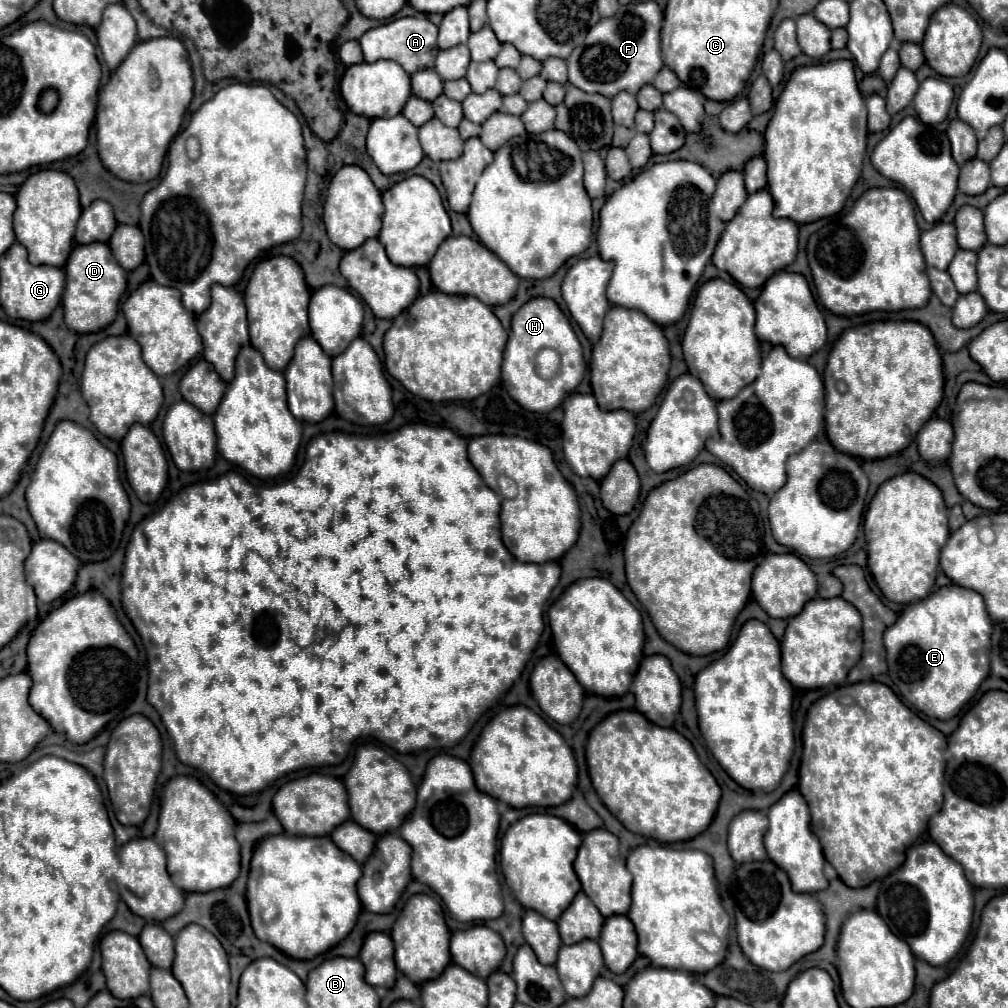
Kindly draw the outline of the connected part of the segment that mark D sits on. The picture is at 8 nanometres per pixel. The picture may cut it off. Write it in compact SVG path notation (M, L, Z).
M106 243L76 245L70 253L64 271L66 271L66 289L62 305L68 329L76 333L96 333L110 325L116 317L118 301L126 291L126 271L116 263L116 259L112 259L108 245Z

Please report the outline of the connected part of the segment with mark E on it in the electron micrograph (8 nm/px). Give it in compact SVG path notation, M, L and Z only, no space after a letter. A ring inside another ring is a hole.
M960 585L940 587L938 591L930 593L924 601L908 605L900 613L898 621L884 633L888 675L892 683L898 687L900 695L918 711L922 711L928 717L948 721L972 699L980 683L990 673L990 635L992 619L986 613L984 599L980 593L964 589Z

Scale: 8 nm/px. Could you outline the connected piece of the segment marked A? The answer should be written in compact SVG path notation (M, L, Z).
M402 17L402 19L394 19L390 23L384 23L380 27L366 31L360 39L360 45L362 45L362 51L364 51L366 63L390 59L390 61L400 63L404 67L404 71L408 75L412 75L412 73L416 73L424 67L432 67L432 63L436 61L436 55L440 51L438 45L436 45L436 37L438 37L438 27L432 25L428 19Z

